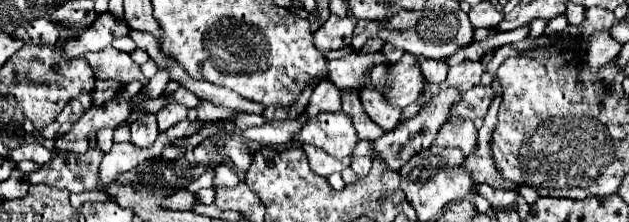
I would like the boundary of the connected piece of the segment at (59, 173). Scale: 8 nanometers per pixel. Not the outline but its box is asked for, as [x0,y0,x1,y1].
[28,149,103,193]

